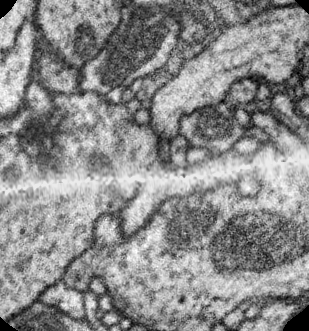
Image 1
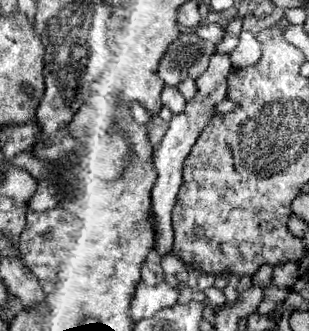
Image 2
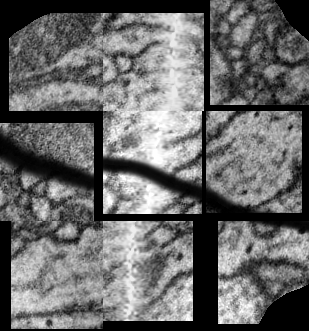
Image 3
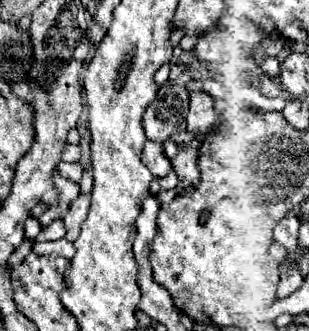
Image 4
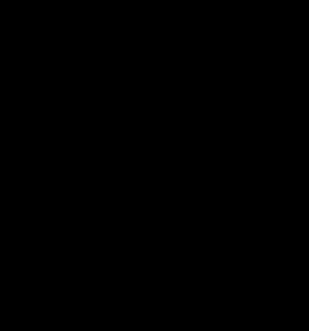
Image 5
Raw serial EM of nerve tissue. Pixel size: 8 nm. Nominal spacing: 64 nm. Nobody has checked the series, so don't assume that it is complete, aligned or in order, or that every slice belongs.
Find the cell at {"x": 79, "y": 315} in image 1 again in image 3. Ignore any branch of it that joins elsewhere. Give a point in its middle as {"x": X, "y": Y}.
{"x": 291, "y": 84}

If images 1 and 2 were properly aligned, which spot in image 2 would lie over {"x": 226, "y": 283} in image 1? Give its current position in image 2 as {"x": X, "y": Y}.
{"x": 276, "y": 187}

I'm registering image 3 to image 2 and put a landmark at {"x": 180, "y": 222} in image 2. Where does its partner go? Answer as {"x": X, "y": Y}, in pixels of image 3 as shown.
{"x": 197, "y": 112}

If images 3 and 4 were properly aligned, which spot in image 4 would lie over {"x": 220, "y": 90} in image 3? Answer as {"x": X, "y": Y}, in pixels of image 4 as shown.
{"x": 179, "y": 299}

